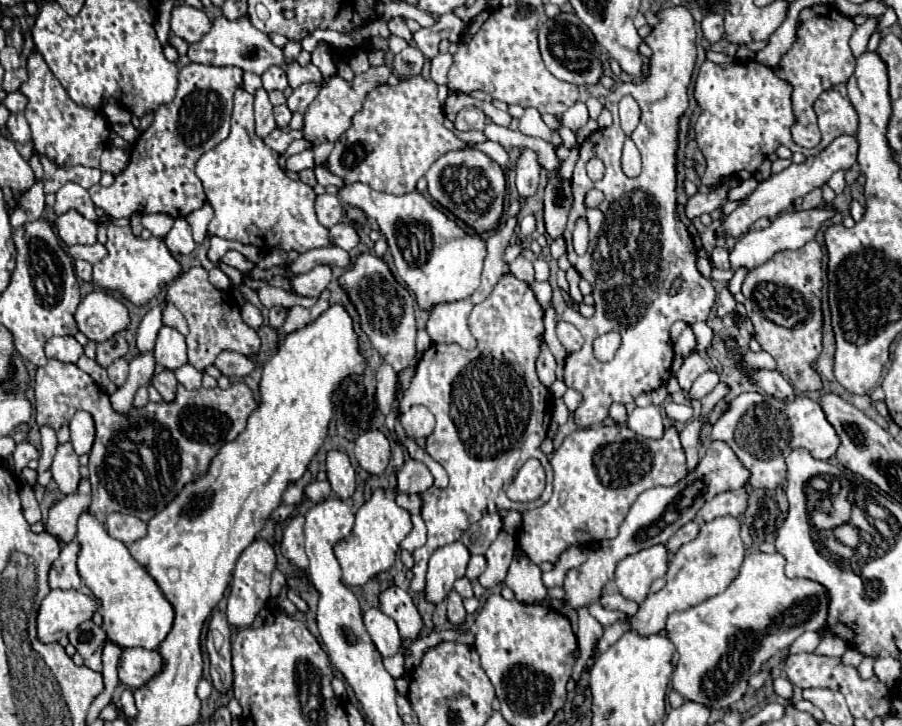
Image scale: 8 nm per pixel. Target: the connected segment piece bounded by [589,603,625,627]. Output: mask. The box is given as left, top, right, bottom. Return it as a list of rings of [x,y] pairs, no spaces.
[[[593,603],[591,607],[589,607],[589,613],[603,625],[603,627],[609,627],[609,625],[613,625],[615,621],[619,621],[619,619],[623,619],[625,617],[625,613],[623,611],[611,611],[611,609],[603,609],[599,603]]]

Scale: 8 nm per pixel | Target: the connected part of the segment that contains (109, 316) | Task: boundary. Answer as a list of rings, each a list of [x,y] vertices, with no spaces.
[[[89,291],[75,311],[79,331],[95,343],[111,339],[129,325],[129,309],[109,291]]]

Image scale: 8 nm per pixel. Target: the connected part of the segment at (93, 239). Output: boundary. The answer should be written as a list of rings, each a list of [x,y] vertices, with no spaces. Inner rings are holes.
[[[67,211],[57,217],[57,235],[67,245],[95,245],[97,243],[97,223],[85,219],[77,211]]]

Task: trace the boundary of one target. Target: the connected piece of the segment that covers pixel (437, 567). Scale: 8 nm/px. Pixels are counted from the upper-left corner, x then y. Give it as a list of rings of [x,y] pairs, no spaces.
[[[461,541],[437,549],[429,559],[427,587],[425,587],[427,601],[431,603],[443,601],[449,595],[453,583],[465,575],[467,563],[469,563],[469,549]]]

